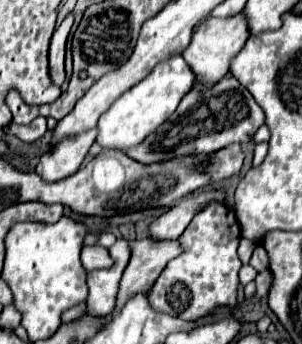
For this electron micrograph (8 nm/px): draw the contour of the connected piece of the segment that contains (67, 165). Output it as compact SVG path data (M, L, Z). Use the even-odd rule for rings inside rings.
M98 129L84 131L80 135L72 135L56 143L56 149L50 149L42 155L36 173L46 181L60 181L76 173L90 149L90 145L96 141Z

